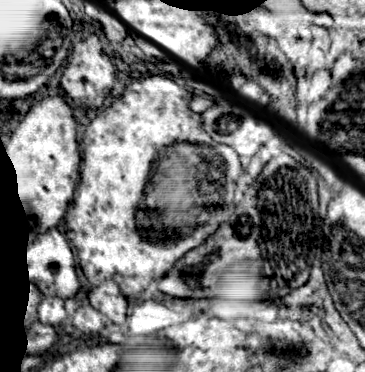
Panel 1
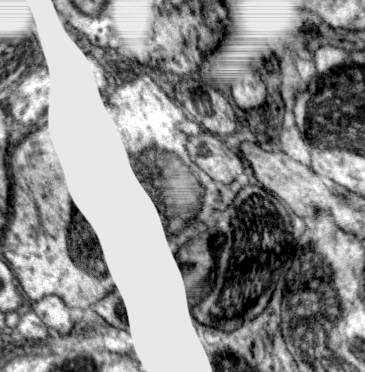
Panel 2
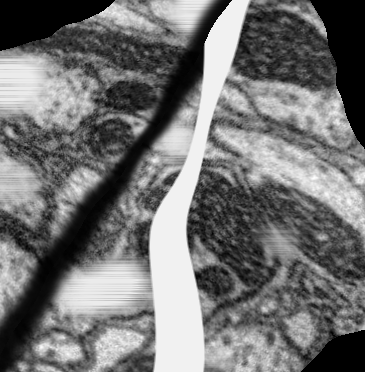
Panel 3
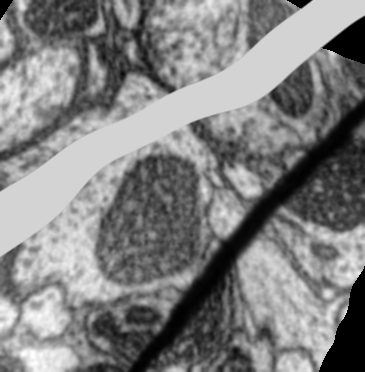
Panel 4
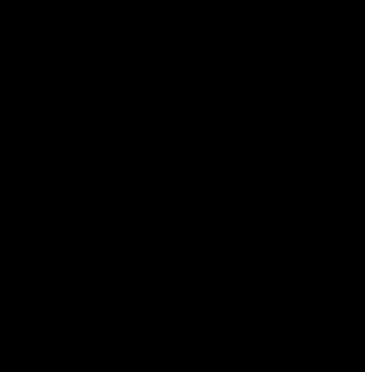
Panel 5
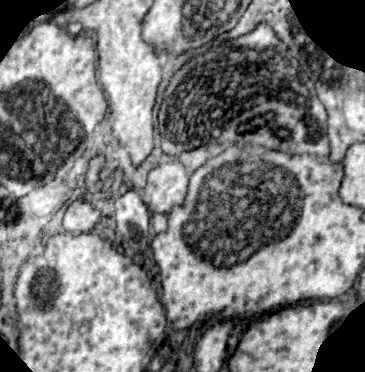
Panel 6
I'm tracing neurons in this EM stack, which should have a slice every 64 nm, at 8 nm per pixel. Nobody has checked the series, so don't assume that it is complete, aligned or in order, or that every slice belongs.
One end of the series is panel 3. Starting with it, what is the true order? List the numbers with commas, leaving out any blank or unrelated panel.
3, 1, 2, 6, 4

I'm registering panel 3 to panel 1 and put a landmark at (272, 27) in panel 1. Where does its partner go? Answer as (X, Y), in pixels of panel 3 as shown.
(173, 37)

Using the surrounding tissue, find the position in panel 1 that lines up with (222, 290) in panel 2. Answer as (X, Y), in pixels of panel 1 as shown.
(258, 273)

